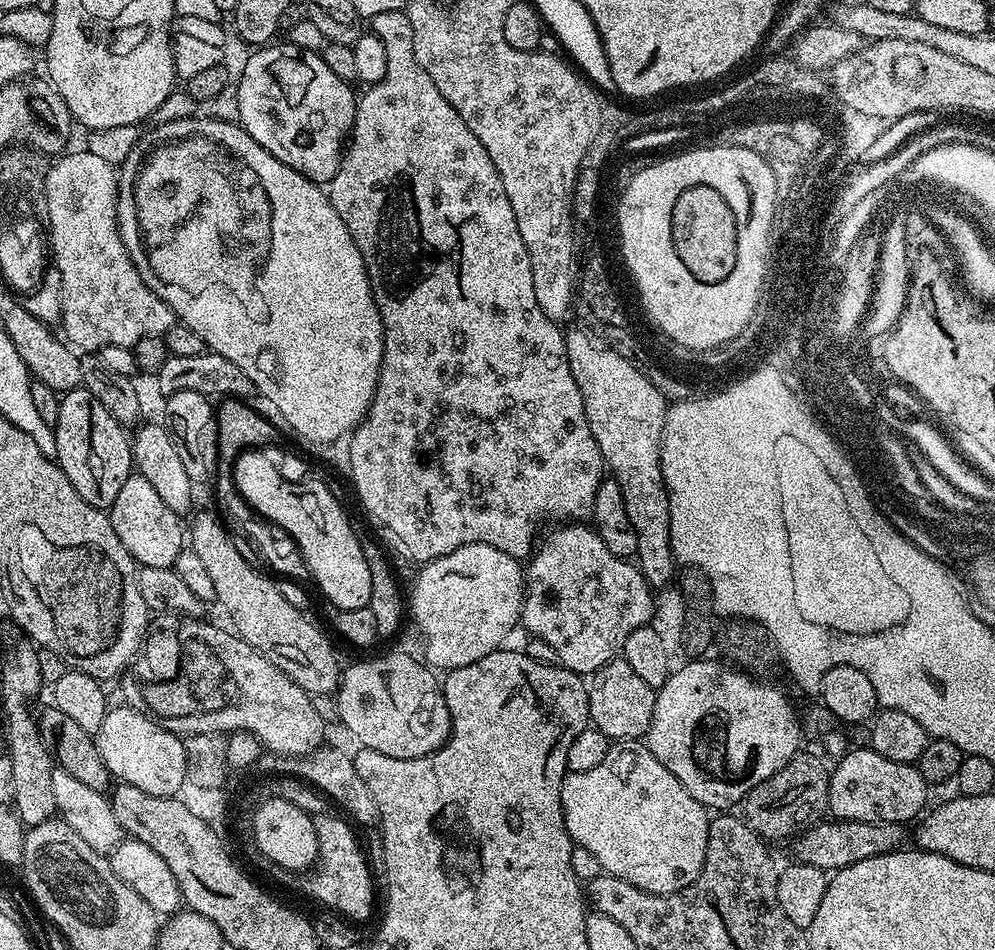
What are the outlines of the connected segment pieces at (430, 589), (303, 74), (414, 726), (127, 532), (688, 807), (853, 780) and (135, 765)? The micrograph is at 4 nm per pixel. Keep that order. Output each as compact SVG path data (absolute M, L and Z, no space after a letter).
M471 544L454 550L449 556L430 561L419 569L416 585L410 596L410 614L416 618L416 624L424 640L424 656L433 669L451 670L458 666L470 666L478 658L497 651L500 644L512 632L512 627L520 624L520 610L524 607L524 589L526 572L521 561L510 554L485 544Z
M291 42L275 44L253 51L256 53L245 62L240 72L240 84L235 85L240 111L238 123L252 135L254 142L274 154L274 158L315 184L327 185L338 170L345 141L349 139L352 124L356 122L357 93L352 93L353 85L349 81L338 78L338 74L326 66L320 52L306 52Z
M392 652L389 656L360 660L343 669L340 686L334 693L336 714L339 723L344 723L345 730L357 740L360 748L378 750L378 754L386 754L390 758L422 758L437 752L448 741L448 735L452 733L448 697L437 673L427 663L417 660L404 652Z
M133 474L126 478L122 490L118 490L118 498L114 498L110 509L114 534L122 541L122 546L130 550L130 554L135 558L140 568L158 566L159 568L173 567L178 558L178 554L186 547L186 528L180 525L181 517L166 502L162 502L162 497L138 474Z
M627 739L613 743L605 758L594 769L584 770L582 773L568 772L560 789L562 790L562 810L564 811L566 830L570 834L573 845L590 850L590 854L594 854L594 858L598 858L601 869L607 875L617 876L642 890L663 896L671 892L682 891L686 886L690 886L690 882L694 882L698 878L706 858L709 813L703 804L698 803L688 793L686 786L682 786L682 782L678 782L678 778L674 778L674 774L670 774L670 770L666 770L666 766L662 766L662 762L658 762L658 758L654 758L654 754L648 748L647 743L641 742L639 739Z
M856 746L851 750L853 752L846 753L837 762L836 769L834 767L831 769L828 777L828 812L835 819L854 822L894 822L907 825L908 820L915 821L925 811L924 803L928 800L930 786L922 778L916 764L890 762L890 758L882 758L882 754L875 752L871 746Z
M131 706L109 707L94 739L102 762L108 767L109 777L115 778L119 783L138 786L138 790L146 790L146 794L171 797L179 793L176 791L180 787L185 787L188 775L184 741L169 728L163 728L159 719L153 718L149 713Z

